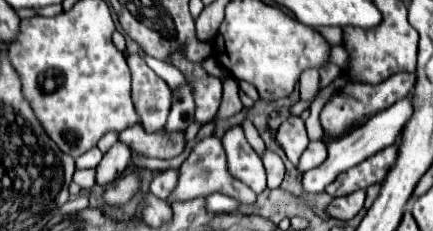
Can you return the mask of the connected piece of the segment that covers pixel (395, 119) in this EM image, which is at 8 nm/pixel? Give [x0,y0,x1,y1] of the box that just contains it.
[303,98,413,194]

